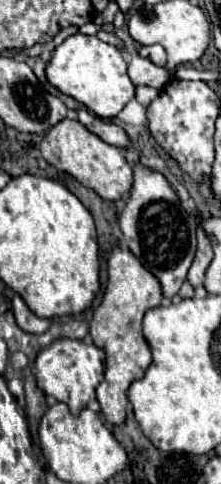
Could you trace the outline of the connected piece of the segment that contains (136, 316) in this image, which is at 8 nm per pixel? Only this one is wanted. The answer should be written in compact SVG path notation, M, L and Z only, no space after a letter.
M115 248L109 256L109 282L103 302L95 308L89 324L93 344L105 350L105 380L97 386L97 400L107 424L123 424L127 410L127 390L133 380L143 378L151 364L151 350L141 332L141 322L147 310L161 306L159 280L141 266L141 262L123 248Z

